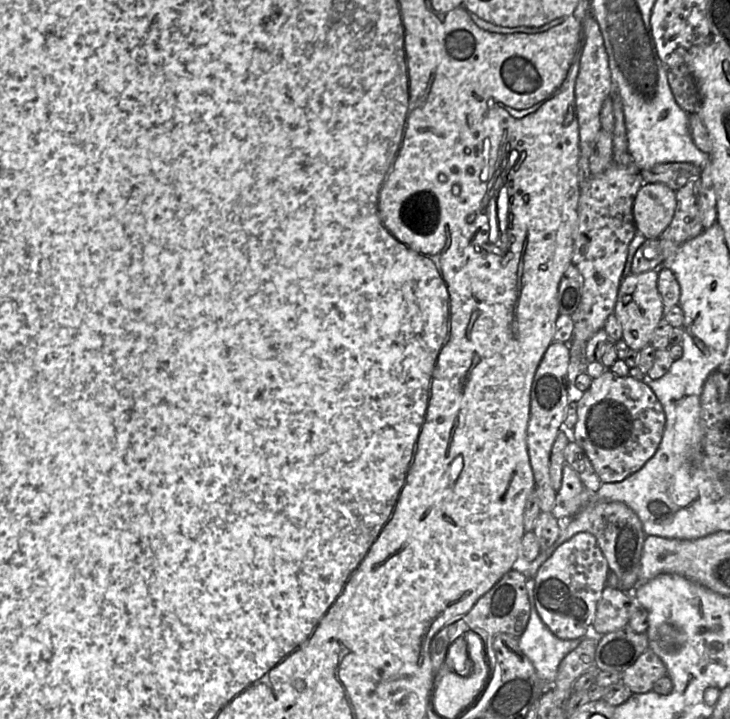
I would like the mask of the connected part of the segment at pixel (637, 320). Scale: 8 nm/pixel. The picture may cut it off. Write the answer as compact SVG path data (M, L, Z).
M658 270L630 274L621 281L614 314L622 328L622 340L632 350L640 351L651 345L653 332L663 318L665 308L657 289L657 282Z

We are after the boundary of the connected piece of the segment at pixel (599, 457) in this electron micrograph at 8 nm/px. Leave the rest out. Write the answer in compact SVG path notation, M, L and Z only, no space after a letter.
M607 369L601 376L592 380L590 387L574 398L577 410L577 423L570 433L586 453L602 483L620 482L640 470L656 453L661 442L666 417L658 398L645 381L632 377L620 377Z

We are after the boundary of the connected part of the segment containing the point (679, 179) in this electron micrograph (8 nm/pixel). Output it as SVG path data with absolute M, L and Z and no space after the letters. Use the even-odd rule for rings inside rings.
M669 162L641 170L641 177L644 183L662 183L677 191L691 179L700 177L701 170L691 163Z

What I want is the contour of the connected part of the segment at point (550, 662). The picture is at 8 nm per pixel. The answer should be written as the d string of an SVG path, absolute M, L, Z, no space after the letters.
M534 578L526 580L530 617L526 629L518 638L518 644L533 664L541 683L551 687L561 661L580 644L583 638L562 640L554 636L545 626L535 606Z

